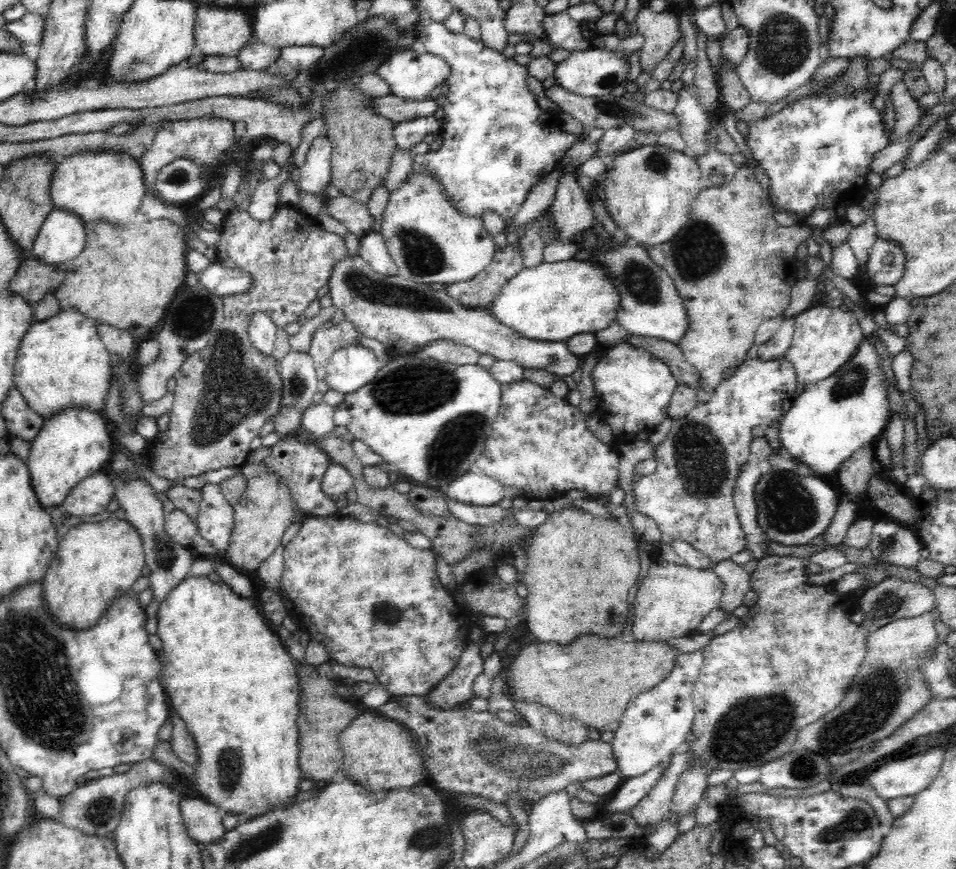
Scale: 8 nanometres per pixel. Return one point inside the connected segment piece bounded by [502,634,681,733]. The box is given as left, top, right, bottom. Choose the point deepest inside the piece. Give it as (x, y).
(592, 680)

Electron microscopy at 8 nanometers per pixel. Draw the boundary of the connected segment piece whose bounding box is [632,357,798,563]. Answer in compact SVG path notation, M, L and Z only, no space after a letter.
M786 357L774 360L750 358L735 369L730 378L717 385L708 403L694 406L684 418L673 421L670 434L658 448L658 456L655 456L655 472L645 477L636 477L632 483L637 511L659 526L665 542L687 542L713 563L728 560L746 548L747 539L733 501L736 477L742 473L748 458L754 458L750 453L752 430L756 426L764 428L776 420L780 422L784 412L795 402L796 386L796 369Z

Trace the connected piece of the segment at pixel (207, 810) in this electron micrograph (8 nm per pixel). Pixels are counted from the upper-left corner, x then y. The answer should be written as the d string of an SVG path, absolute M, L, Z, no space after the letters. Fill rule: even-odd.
M184 798L179 805L186 832L200 844L220 842L227 830L219 808L204 799Z

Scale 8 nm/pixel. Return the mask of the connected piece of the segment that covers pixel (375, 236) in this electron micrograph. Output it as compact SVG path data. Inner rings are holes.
M368 231L361 236L358 255L376 273L383 276L397 276L398 267L390 257L384 237L376 231Z

